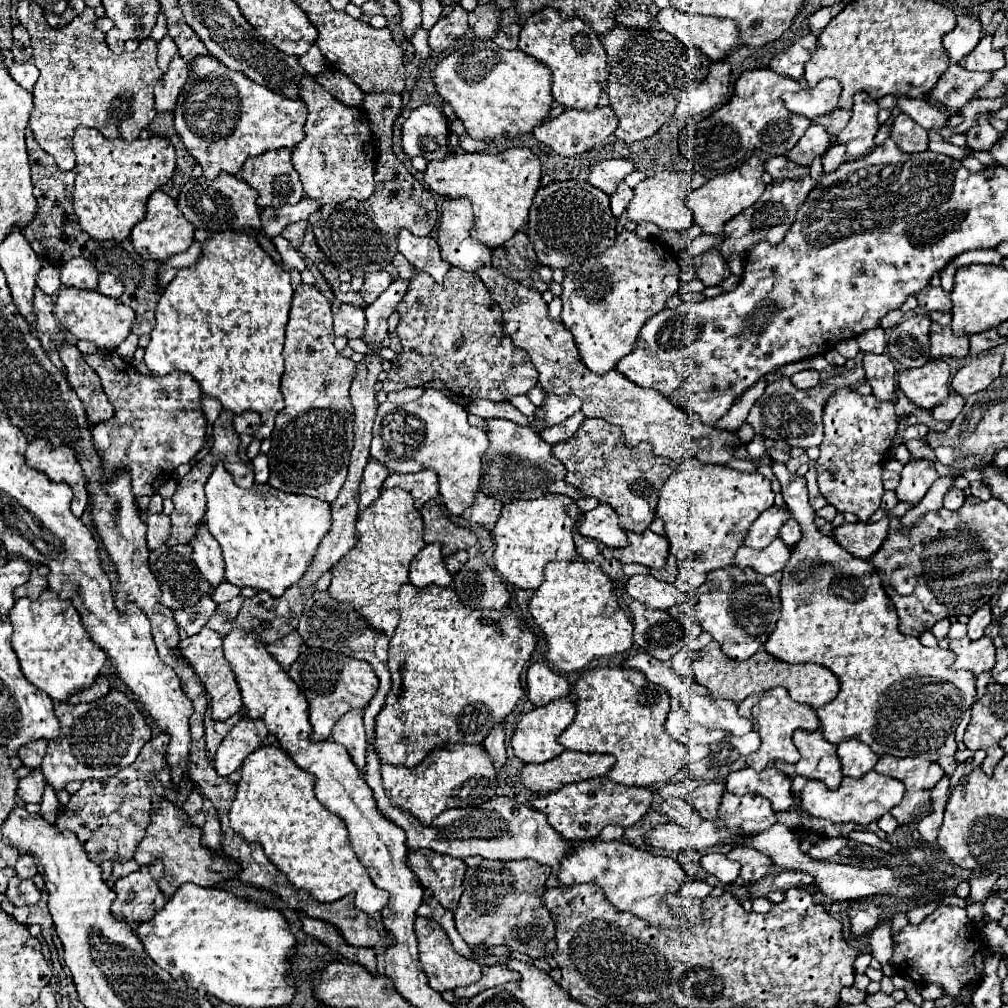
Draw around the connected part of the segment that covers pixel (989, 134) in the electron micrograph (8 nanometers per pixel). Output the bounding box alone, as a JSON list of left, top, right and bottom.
[967,113,999,151]

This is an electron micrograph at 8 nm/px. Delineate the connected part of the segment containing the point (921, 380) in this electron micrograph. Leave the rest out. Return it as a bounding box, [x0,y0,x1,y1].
[899,359,949,409]

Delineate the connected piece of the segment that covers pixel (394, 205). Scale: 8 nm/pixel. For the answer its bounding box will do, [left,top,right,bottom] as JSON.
[309,93,439,273]

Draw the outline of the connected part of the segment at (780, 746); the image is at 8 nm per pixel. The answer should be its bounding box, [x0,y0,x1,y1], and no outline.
[739,687,819,771]

